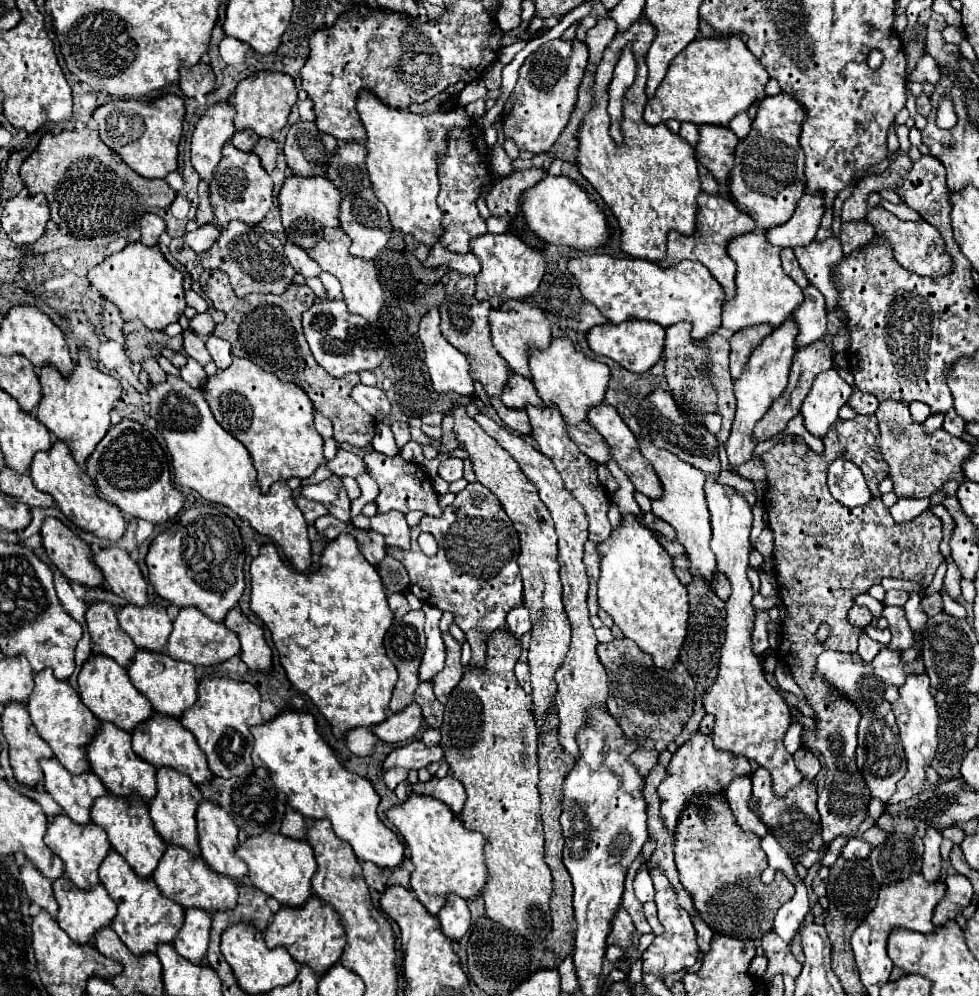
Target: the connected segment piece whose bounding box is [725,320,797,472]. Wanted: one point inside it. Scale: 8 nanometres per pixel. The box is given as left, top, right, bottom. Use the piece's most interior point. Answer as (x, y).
(765, 378)

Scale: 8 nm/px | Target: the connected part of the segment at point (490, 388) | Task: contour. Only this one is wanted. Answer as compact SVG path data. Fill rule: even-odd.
M447 296L441 306L441 332L449 344L453 344L461 354L467 356L471 364L471 376L481 382L489 396L501 396L507 380L511 376L509 366L505 360L497 354L493 342L491 342L491 328L489 328L489 302L479 302L475 296Z

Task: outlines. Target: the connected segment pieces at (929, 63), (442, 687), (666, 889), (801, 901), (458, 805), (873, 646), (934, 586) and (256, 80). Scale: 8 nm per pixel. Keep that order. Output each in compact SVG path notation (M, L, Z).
M925 54L921 60L919 60L919 64L915 66L915 70L909 74L909 82L929 82L929 84L937 84L939 82L939 78L941 78L941 74L939 74L939 68L937 68L937 64L935 64L935 60L929 56L929 54Z
M443 634L445 646L447 646L447 660L445 660L445 668L433 678L433 688L435 688L435 696L441 704L447 702L449 694L453 692L453 688L461 682L465 668L461 664L461 644L449 634Z
M653 870L651 878L653 878L653 884L657 888L657 896L655 896L657 916L665 928L665 934L657 936L653 940L653 944L643 952L643 974L653 974L653 976L665 980L665 976L669 976L669 974L691 968L699 958L699 948L697 948L697 940L695 940L693 922L691 922L689 914L685 914L685 910L681 910L681 906L677 904L677 896L671 890L671 884L665 878L665 874L659 870Z
M789 866L789 870L785 872L785 876L793 882L795 896L777 910L777 916L775 916L775 922L773 922L773 930L787 944L791 944L793 938L799 934L799 930L803 926L803 920L805 920L805 916L809 912L809 898L807 898L805 882L797 876L797 872L793 870L793 866Z
M447 774L445 778L435 778L433 776L429 782L417 782L411 788L413 788L415 794L431 796L431 798L441 800L443 804L449 806L449 810L453 814L459 814L461 808L465 806L465 800L467 800L463 784L457 782L451 774Z
M859 628L859 650L857 652L861 654L861 658L865 658L865 662L873 660L873 656L877 656L883 648L885 648L885 644L875 642L873 638L867 636L865 628Z
M945 560L944 563L942 563L938 567L931 585L922 592L923 597L941 591L943 585L943 578L946 574L946 571L947 571L947 563Z
M257 72L243 78L233 94L233 106L237 110L235 128L237 130L253 130L259 136L271 138L277 134L291 114L293 104L297 102L297 88L289 74L283 72Z

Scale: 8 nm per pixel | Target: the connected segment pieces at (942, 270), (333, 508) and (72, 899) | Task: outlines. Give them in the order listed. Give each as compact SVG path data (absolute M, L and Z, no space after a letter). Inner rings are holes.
M883 206L869 208L867 222L873 226L875 234L881 234L893 248L895 260L909 272L917 272L921 276L943 276L949 274L949 268L953 266L951 256L945 252L945 242L937 228L933 228L927 222L907 222L899 220L895 214L885 210Z
M331 476L313 486L303 486L301 496L321 502L329 510L329 514L343 522L349 522L349 498L339 476Z
M61 876L61 878L53 880L53 892L55 892L55 898L59 902L59 914L57 914L59 926L69 934L71 940L75 940L79 944L89 942L93 938L93 934L99 928L107 926L117 914L117 904L109 896L109 892L105 890L103 884L95 884L89 890L79 890L77 886L73 886L73 882L67 876Z

